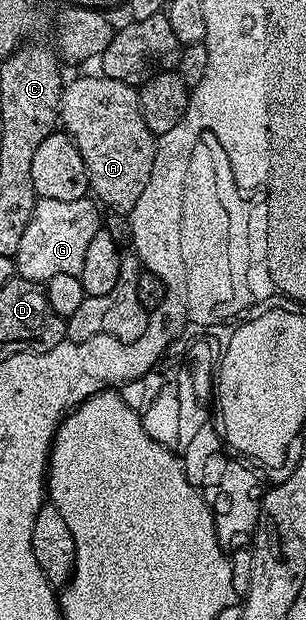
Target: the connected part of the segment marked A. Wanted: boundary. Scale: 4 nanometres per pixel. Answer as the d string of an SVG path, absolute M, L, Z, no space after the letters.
M102 75L79 77L76 81L68 80L63 86L59 104L59 120L62 128L73 139L77 151L81 151L81 159L85 159L90 192L104 206L107 204L109 208L116 209L123 215L130 214L137 199L141 199L141 191L145 191L145 183L149 183L149 175L153 175L157 144L156 134L151 133L149 127L145 127L145 119L141 115L139 106L138 88Z

